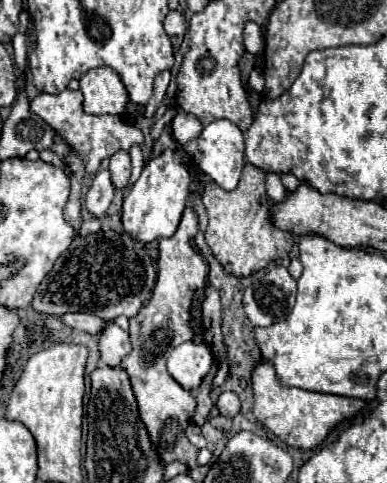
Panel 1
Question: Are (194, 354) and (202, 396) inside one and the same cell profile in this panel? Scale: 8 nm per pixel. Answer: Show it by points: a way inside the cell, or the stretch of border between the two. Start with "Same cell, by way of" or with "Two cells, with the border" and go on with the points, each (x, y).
Two cells, with the border (194, 393), (200, 387), (203, 379), (209, 374), (215, 359)

